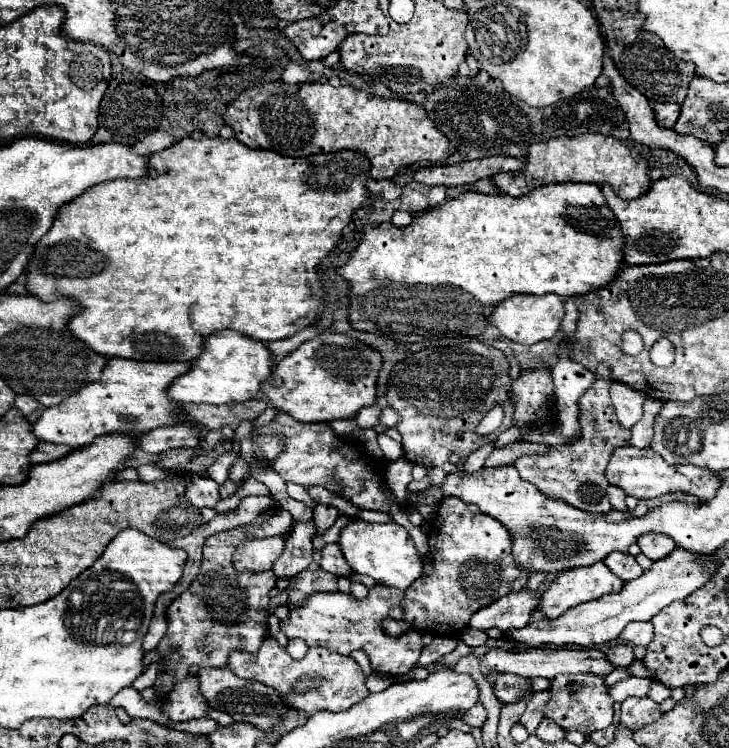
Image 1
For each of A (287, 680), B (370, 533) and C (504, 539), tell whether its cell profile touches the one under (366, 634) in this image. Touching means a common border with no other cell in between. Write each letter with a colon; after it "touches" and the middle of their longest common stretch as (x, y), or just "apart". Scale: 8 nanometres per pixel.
A: touches (329, 650)
B: touches (392, 586)
C: touches (396, 634)

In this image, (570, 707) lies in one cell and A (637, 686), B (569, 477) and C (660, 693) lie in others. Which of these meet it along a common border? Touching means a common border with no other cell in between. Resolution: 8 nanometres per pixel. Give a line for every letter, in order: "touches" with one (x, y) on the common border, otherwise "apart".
A: touches (610, 695)
B: apart
C: apart

